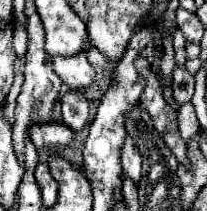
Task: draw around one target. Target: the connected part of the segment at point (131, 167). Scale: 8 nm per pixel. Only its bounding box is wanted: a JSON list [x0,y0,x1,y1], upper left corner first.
[121,138,141,184]

